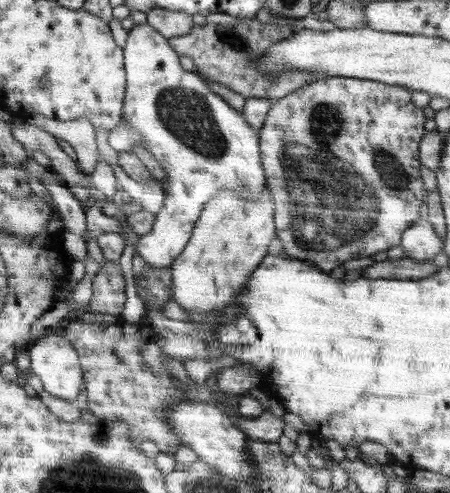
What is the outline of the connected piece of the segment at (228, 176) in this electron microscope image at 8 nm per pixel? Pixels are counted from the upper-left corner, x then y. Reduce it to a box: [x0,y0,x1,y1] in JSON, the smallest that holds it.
[121,23,268,268]

